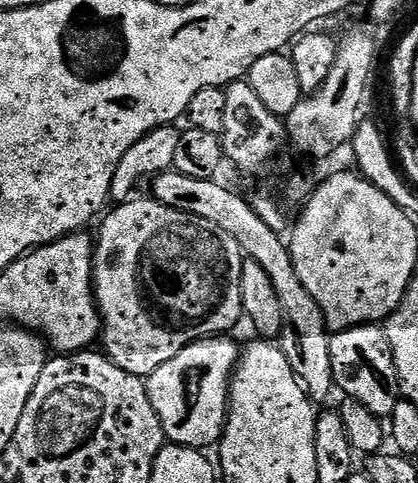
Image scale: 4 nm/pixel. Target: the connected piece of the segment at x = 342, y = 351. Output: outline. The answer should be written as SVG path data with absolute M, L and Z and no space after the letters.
M380 325L348 327L335 332L330 338L330 365L332 382L345 391L349 400L370 409L370 413L391 417L394 407L402 401L400 378L394 365L394 353L390 349L388 332Z

